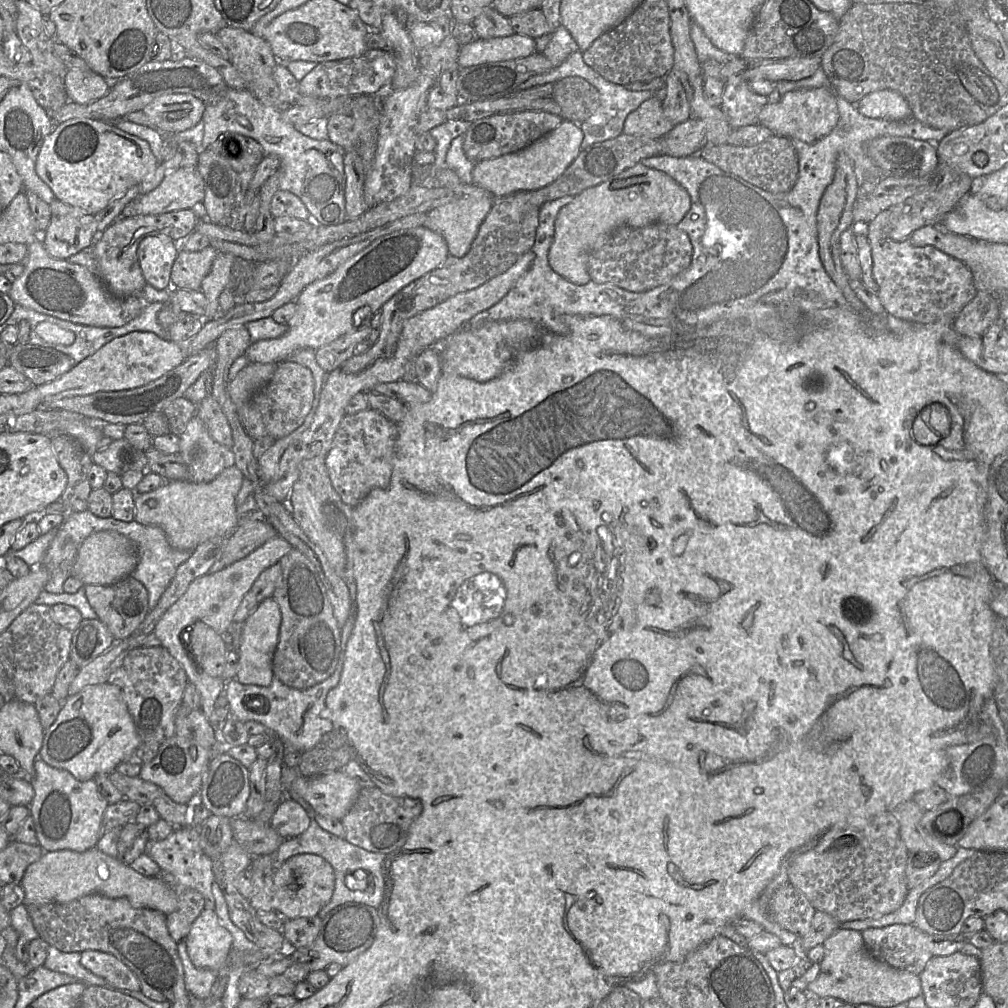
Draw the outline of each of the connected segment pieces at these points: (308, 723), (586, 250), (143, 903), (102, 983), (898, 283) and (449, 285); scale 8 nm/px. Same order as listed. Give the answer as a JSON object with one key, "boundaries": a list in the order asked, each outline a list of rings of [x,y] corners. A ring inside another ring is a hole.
{"boundaries":[[[[342,651],[337,669],[325,681],[305,690],[291,688],[283,684],[278,678],[274,677],[267,687],[257,685],[244,685],[236,679],[231,679],[225,683],[224,693],[231,707],[231,715],[228,718],[240,722],[257,721],[265,725],[269,732],[275,737],[281,738],[290,746],[289,752],[308,751],[312,749],[326,734],[334,728],[330,712],[326,707],[325,700],[330,690],[335,688],[341,677],[343,669]],[[245,697],[264,697],[266,705],[263,706],[264,712],[252,710],[245,704]]],[[[638,162],[610,180],[584,190],[575,196],[572,203],[559,211],[555,221],[554,240],[548,252],[549,265],[556,273],[573,283],[587,284],[592,281],[587,269],[591,252],[618,227],[643,227],[657,222],[677,225],[690,207],[691,199],[688,192],[671,176]]],[[[97,848],[85,852],[59,850],[45,852],[25,871],[21,881],[25,892],[24,905],[67,903],[90,894],[108,898],[126,898],[135,908],[158,910],[165,915],[176,911],[177,894],[168,882],[160,877],[147,877],[126,865],[117,857],[109,856]]],[[[50,946],[43,967],[75,977],[86,986],[109,987],[104,978],[90,972],[82,966],[80,960],[80,952],[65,953]]],[[[884,210],[872,220],[859,225],[871,246],[873,277],[878,284],[878,296],[886,311],[894,318],[908,322],[929,324],[941,319],[953,319],[975,297],[977,291],[969,268],[933,246],[916,247],[910,239],[896,242],[889,238],[889,210]]],[[[524,191],[492,199],[491,209],[480,225],[469,252],[463,257],[449,255],[441,266],[414,280],[387,300],[380,310],[378,339],[369,350],[353,355],[343,362],[340,368],[346,373],[359,372],[382,357],[392,356],[407,319],[459,292],[478,287],[506,272],[523,254],[531,251],[539,223],[540,207],[530,202],[530,196],[531,191]]]]}

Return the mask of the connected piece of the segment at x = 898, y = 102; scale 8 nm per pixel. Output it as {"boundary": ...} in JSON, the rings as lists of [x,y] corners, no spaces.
{"boundary":[[[885,89],[865,95],[857,103],[864,116],[883,120],[908,120],[912,117],[906,99],[898,92]]]}

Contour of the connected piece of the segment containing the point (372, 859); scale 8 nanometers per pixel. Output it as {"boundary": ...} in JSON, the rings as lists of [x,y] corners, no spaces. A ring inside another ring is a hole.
{"boundary":[[[283,766],[282,770],[282,784],[284,784],[288,791],[289,797],[298,802],[308,813],[311,818],[311,823],[307,830],[301,835],[294,838],[286,839],[275,852],[274,860],[274,872],[280,868],[280,866],[293,856],[298,854],[315,854],[325,859],[333,868],[334,871],[334,889],[331,899],[321,908],[317,914],[322,919],[334,908],[345,904],[347,902],[356,902],[366,904],[375,908],[378,908],[383,900],[384,895],[384,877],[382,868],[384,861],[387,857],[385,854],[375,853],[367,851],[363,848],[355,846],[345,839],[334,836],[333,834],[322,829],[318,823],[313,820],[315,815],[318,815],[313,807],[304,801],[294,792],[290,791],[291,782],[299,775],[297,768],[291,768],[289,766]],[[351,873],[357,875],[354,877],[355,881],[351,879]],[[347,878],[347,880],[346,880]],[[356,882],[356,884],[355,884]]]}

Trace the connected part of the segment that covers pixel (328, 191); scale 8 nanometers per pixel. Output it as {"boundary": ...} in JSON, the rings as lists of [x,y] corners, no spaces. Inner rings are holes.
{"boundary":[[[229,88],[216,103],[206,106],[201,122],[204,129],[200,150],[207,149],[224,133],[250,137],[262,146],[264,155],[273,154],[279,158],[279,189],[297,196],[316,225],[345,221],[343,147],[329,139],[316,140],[301,134],[282,118],[280,109],[261,103],[247,89]]]}

